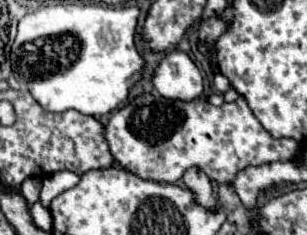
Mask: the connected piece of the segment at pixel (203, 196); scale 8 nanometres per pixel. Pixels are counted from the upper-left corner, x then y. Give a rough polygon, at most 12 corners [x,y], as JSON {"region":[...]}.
{"region":[[198,169],[184,173],[184,185],[196,205],[216,211],[212,183]]}

